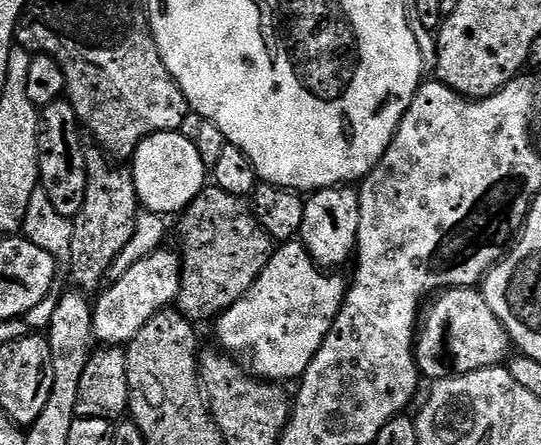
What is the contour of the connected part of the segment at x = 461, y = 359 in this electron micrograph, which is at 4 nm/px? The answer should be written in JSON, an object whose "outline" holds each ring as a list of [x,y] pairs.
{"outline":[[[451,287],[441,292],[429,307],[430,312],[427,315],[425,312],[414,344],[414,360],[418,363],[418,374],[423,380],[451,379],[453,375],[463,375],[469,371],[501,367],[511,358],[510,335],[496,313],[488,309],[488,301],[481,290]]]}

